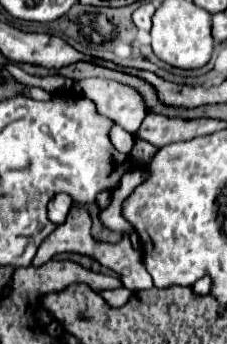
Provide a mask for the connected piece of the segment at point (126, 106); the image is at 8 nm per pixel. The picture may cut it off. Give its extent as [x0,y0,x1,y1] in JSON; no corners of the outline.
[77,77,147,135]

